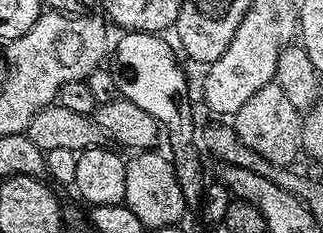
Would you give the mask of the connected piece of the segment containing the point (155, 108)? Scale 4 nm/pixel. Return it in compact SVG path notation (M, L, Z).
M124 35L120 41L120 73L118 72L119 96L130 103L134 103L137 107L145 109L146 113L153 116L153 119L160 127L169 129L173 133L172 137L172 153L171 160L176 166L176 174L178 175L178 187L182 187L182 195L185 202L199 202L204 195L204 187L206 178L204 178L204 165L200 162L200 153L202 149L199 144L197 146L192 142L192 113L188 110L188 105L184 102L184 96L188 93L188 81L184 78L184 69L182 66L176 66L177 50L168 50L168 45L160 35Z

